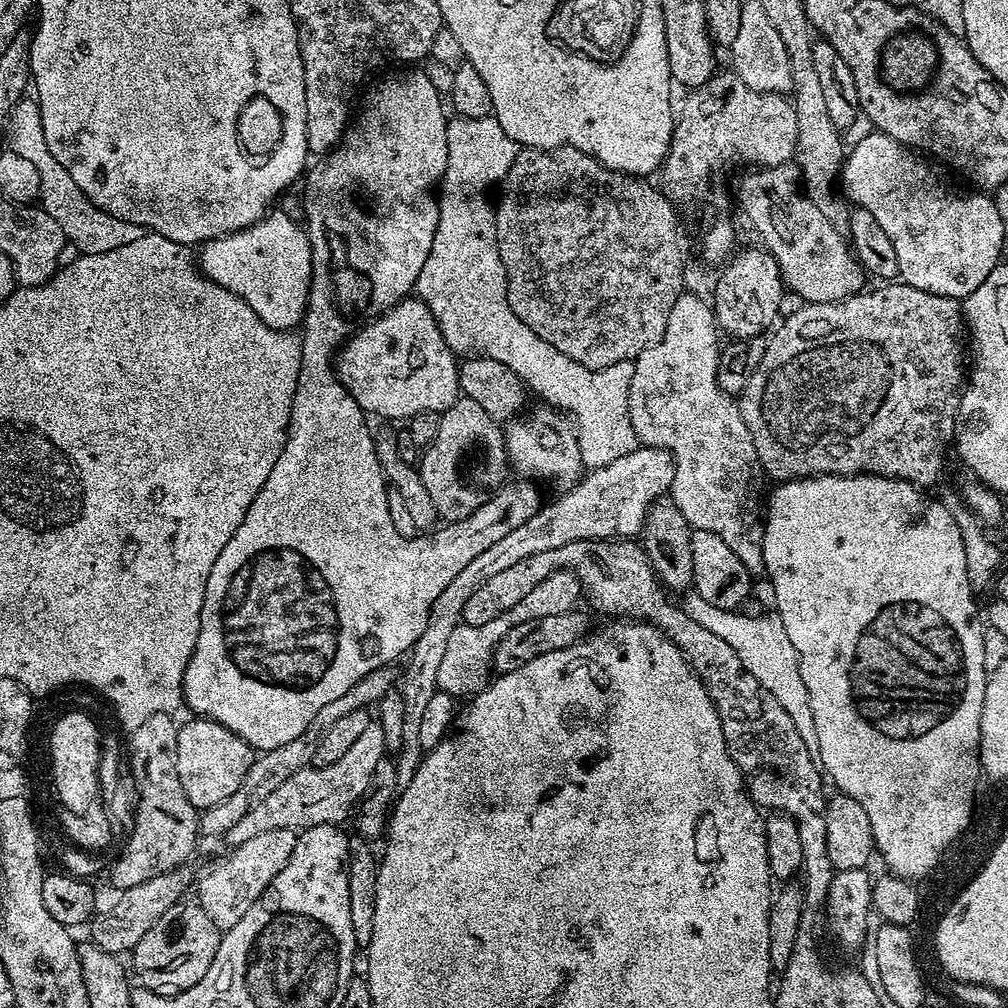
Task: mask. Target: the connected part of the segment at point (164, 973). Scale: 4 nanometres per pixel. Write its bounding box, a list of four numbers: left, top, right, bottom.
[134,902,222,990]

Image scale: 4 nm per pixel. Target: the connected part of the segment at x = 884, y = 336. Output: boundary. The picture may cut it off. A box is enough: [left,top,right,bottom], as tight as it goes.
[739,282,962,490]

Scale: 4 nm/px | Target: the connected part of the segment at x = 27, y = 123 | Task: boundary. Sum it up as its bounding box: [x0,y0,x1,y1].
[10,98,146,254]

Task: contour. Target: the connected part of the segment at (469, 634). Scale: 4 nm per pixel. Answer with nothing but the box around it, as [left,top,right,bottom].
[437,570,582,698]

